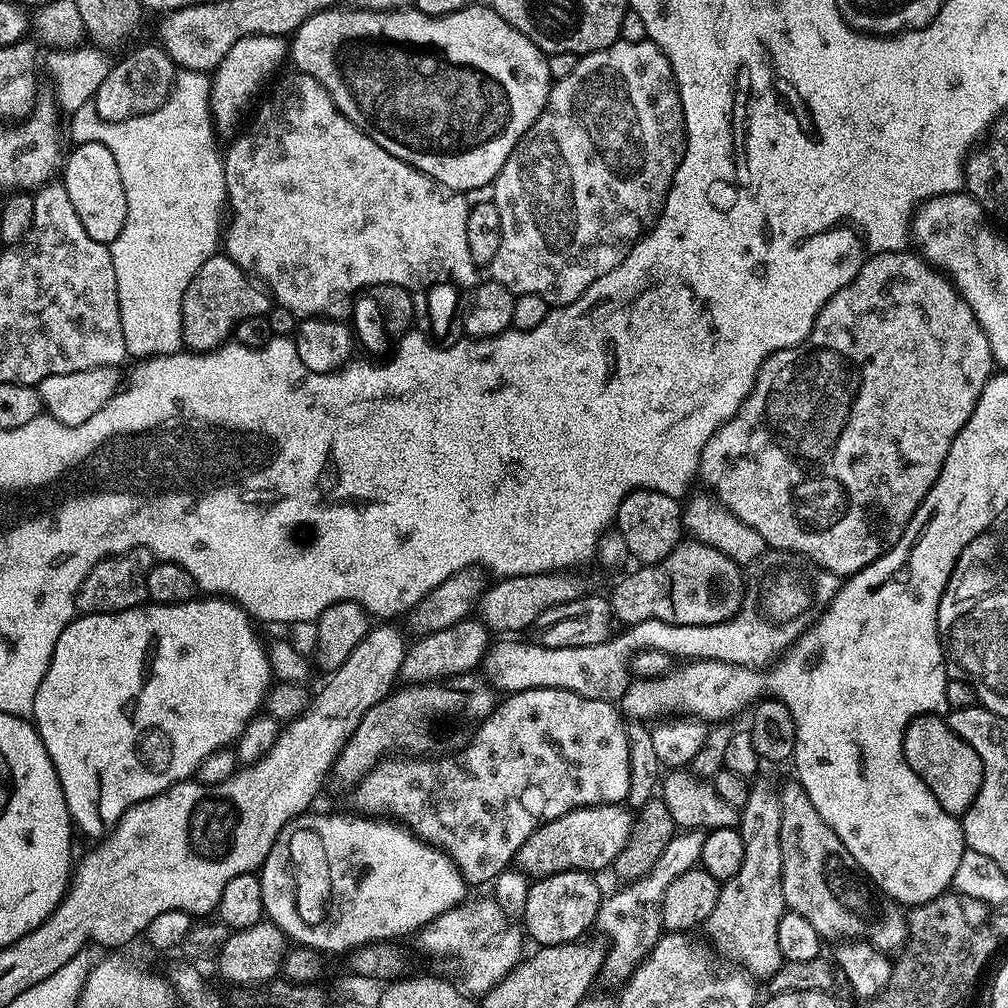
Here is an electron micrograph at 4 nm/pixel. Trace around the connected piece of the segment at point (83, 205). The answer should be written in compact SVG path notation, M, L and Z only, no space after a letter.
M98 142L77 143L75 147L73 152L71 149L67 153L62 165L64 189L66 194L70 194L70 202L86 234L90 234L94 242L111 246L118 234L122 234L122 226L126 226L126 190L122 190L122 174L118 174L118 162L114 162L114 154L110 154L110 150Z

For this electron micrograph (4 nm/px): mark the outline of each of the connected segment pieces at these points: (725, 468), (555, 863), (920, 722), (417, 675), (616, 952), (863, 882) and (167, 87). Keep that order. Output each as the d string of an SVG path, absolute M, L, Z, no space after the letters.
M908 251L869 255L856 277L833 294L826 306L822 306L822 310L816 315L812 332L803 342L789 348L780 348L764 359L748 397L740 403L734 415L708 439L700 455L698 476L701 481L704 479L705 486L709 488L707 491L732 515L746 522L746 526L758 530L769 549L799 552L801 556L813 560L819 568L830 570L841 578L861 572L879 558L882 550L896 545L898 538L912 521L912 515L918 510L922 498L926 498L930 486L934 486L942 470L942 462L946 462L946 454L950 454L950 446L954 446L954 438L958 438L958 430L962 430L970 414L974 414L974 406L978 406L978 398L986 382L994 375L990 342L980 329L978 318L974 318L970 306L960 297L956 287L943 272L933 268L915 251Z
M623 803L601 804L595 808L575 808L573 812L562 814L553 820L546 820L539 828L522 842L520 849L516 851L515 867L529 878L541 880L550 874L562 874L563 872L590 872L600 874L604 867L612 866L626 846L630 836L633 813Z
M933 713L913 717L904 730L903 756L948 814L960 818L966 809L972 807L984 780L984 767L977 751L961 736L954 734L943 717Z
M479 619L460 620L454 626L446 626L446 630L438 630L429 636L419 637L416 645L409 647L404 653L404 661L400 667L400 680L411 684L435 684L448 680L452 676L462 676L481 667L484 653L490 647L489 629Z
M700 830L681 831L672 837L672 840L662 850L662 854L658 856L658 860L654 862L653 868L648 873L620 886L624 888L618 889L613 896L605 895L601 899L595 927L597 929L600 928L601 934L608 939L604 953L604 963L601 965L598 975L601 981L605 980L608 984L616 984L615 986L627 984L636 968L647 958L655 944L659 942L664 928L664 923L662 922L662 898L666 894L666 886L670 886L670 882L674 882L674 878L678 878L678 874L686 874L686 870L699 865L704 838L705 833Z
M792 778L784 789L779 789L778 795L780 813L784 815L780 827L780 844L784 848L784 903L787 911L802 914L802 918L806 918L806 922L810 922L810 926L814 926L822 938L861 938L882 953L895 953L908 935L905 909L889 896L881 895L876 885L865 876L854 854L842 846L842 838L838 838L838 834L834 834L834 830L822 822L822 814L814 810L814 802L810 802L810 794L806 794L799 779Z
M152 43L142 46L132 51L124 57L117 65L116 63L109 69L106 78L102 80L94 97L96 112L106 121L124 121L128 117L138 117L142 114L152 113L170 95L172 87L175 85L176 67L164 48Z

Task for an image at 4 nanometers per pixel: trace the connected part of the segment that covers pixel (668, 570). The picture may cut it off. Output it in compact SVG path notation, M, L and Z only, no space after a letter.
M691 538L685 539L683 542L677 544L675 550L673 550L673 552L670 553L669 556L667 556L666 558L662 558L656 564L645 564L643 566L637 567L637 569L637 572L629 571L627 574L624 574L629 574L629 576L622 577L621 580L617 582L616 589L614 589L613 592L610 592L610 599L612 601L612 613L619 620L619 623L620 620L622 623L624 623L624 626L631 626L637 624L638 622L642 622L643 620L661 620L662 622L670 622L671 624L677 624L678 626L710 626L711 624L725 624L727 620L730 620L733 616L739 614L741 608L743 608L744 606L744 598L746 595L746 576L745 573L744 576L742 573L740 573L743 572L741 565L735 564L735 562L732 559L730 559L728 555L725 552L723 552L723 550L721 550L721 548L715 548L713 544L706 544L703 540L693 540Z

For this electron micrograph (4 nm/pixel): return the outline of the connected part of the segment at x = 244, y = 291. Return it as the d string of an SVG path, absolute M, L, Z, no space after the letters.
M226 254L212 256L202 262L202 270L194 274L182 298L184 348L201 354L213 352L235 333L238 322L255 316L267 316L269 307L269 293L253 283L249 273L240 269Z

